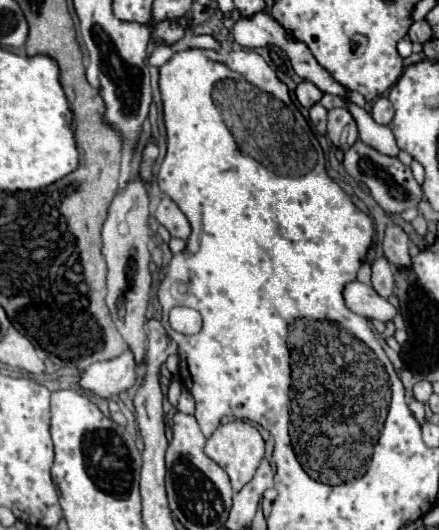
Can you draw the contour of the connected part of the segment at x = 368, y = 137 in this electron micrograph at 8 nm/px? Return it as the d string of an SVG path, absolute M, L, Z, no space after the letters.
M348 102L348 110L350 110L350 114L354 116L354 120L358 124L358 134L360 134L360 140L364 144L368 144L374 150L378 150L382 154L388 154L388 156L398 154L400 148L396 146L396 138L394 138L394 134L388 126L376 124L364 108L358 108L352 102Z

